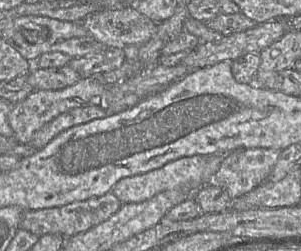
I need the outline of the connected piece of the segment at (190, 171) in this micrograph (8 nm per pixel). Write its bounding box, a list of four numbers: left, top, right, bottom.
[112,155,224,204]

